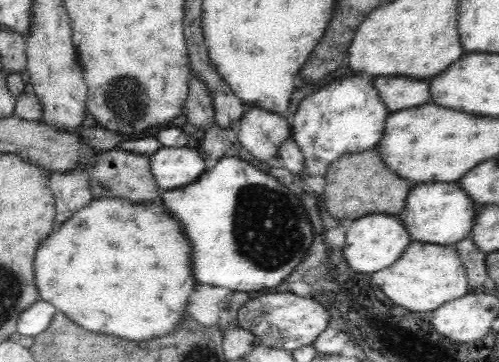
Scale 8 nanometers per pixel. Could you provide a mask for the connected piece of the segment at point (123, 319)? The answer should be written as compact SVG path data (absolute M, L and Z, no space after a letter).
M97 197L84 207L81 207L71 218L62 222L61 230L57 230L49 242L45 242L45 246L41 246L41 254L37 254L37 278L35 278L35 286L39 291L39 298L51 302L57 311L65 312L69 318L73 318L73 322L77 322L79 326L85 326L85 330L93 330L95 334L113 334L119 336L123 340L151 340L151 338L161 338L161 336L169 336L175 326L181 322L181 318L187 314L187 298L193 292L193 288L197 286L195 278L193 278L193 252L189 241L188 234L185 234L181 222L177 221L177 217L173 217L171 211L165 207L165 203L161 198L157 198L151 202L133 202L125 197Z

